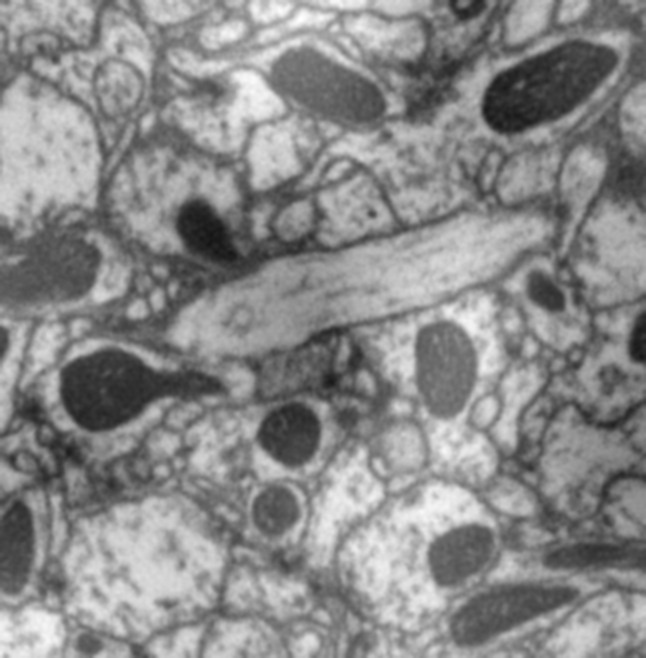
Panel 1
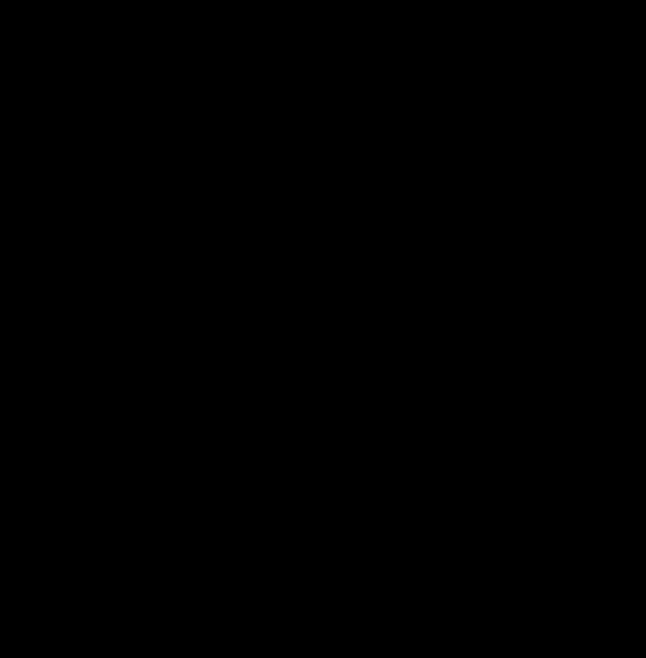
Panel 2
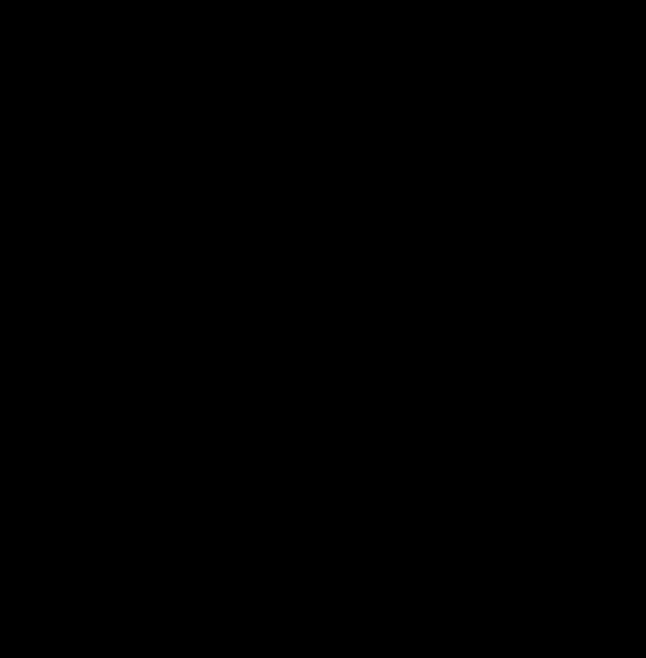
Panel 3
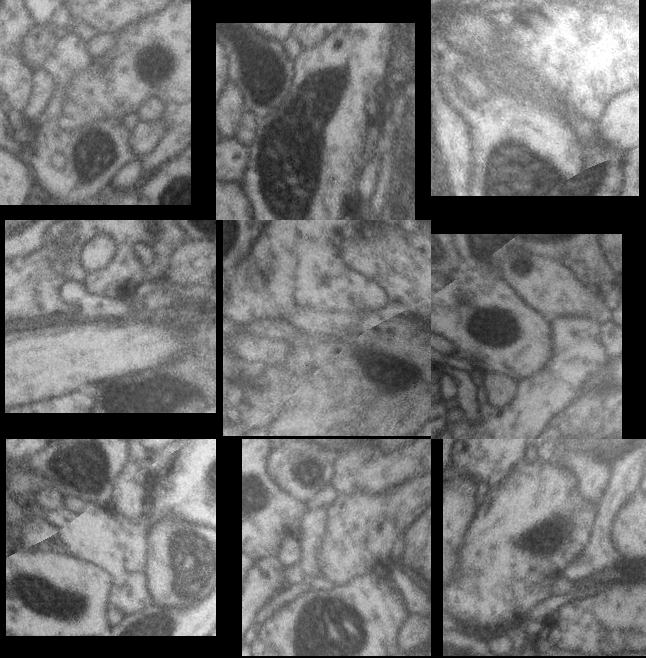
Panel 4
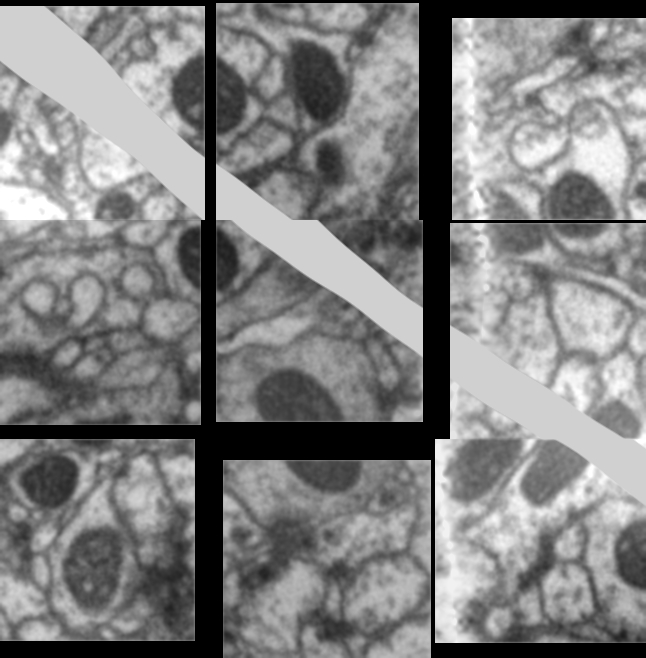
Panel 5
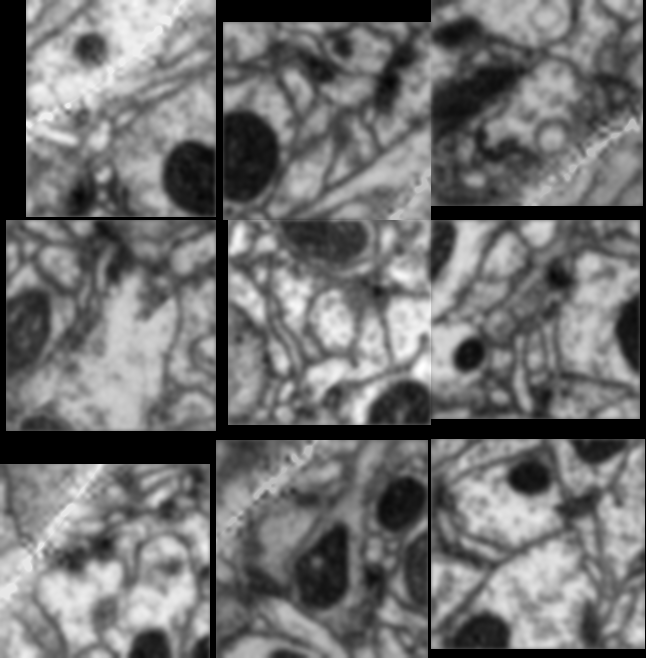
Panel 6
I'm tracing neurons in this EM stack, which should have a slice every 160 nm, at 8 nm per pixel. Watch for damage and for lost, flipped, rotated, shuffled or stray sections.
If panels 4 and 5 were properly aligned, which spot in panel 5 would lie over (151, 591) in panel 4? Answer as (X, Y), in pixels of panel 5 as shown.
(50, 629)

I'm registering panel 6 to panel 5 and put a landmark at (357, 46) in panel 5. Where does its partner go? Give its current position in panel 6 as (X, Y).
(374, 94)

